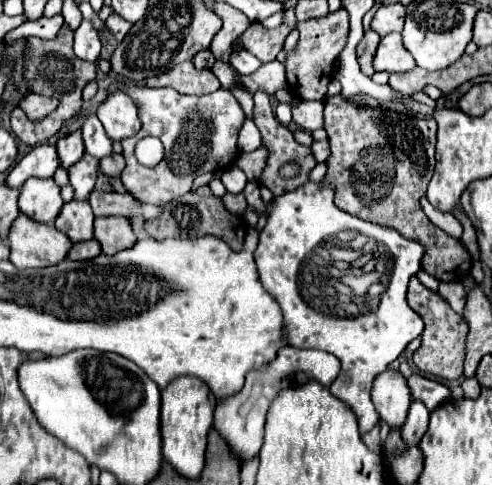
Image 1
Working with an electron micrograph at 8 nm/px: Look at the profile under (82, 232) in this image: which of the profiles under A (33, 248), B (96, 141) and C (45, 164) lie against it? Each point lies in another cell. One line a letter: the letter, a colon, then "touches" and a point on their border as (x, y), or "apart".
A: touches (63, 233)
B: apart
C: apart

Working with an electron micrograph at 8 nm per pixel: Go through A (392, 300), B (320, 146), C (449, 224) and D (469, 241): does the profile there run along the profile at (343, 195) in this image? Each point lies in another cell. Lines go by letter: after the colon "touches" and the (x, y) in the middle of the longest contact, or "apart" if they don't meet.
A: touches (376, 223)
B: touches (329, 147)
C: touches (435, 223)
D: touches (469, 254)

